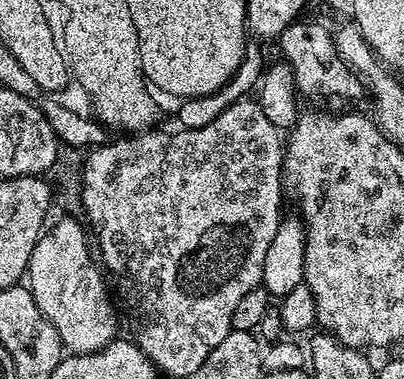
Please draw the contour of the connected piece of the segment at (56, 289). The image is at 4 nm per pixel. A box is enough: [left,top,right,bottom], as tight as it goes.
[26,219,118,355]

